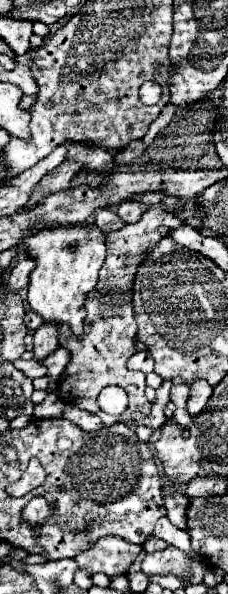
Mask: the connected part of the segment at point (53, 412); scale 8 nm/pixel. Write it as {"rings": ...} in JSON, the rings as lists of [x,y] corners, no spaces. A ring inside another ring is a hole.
{"rings":[[[51,392],[41,404],[35,406],[33,416],[35,416],[35,418],[61,418],[65,406],[67,406],[67,404],[61,402],[55,392]]]}

